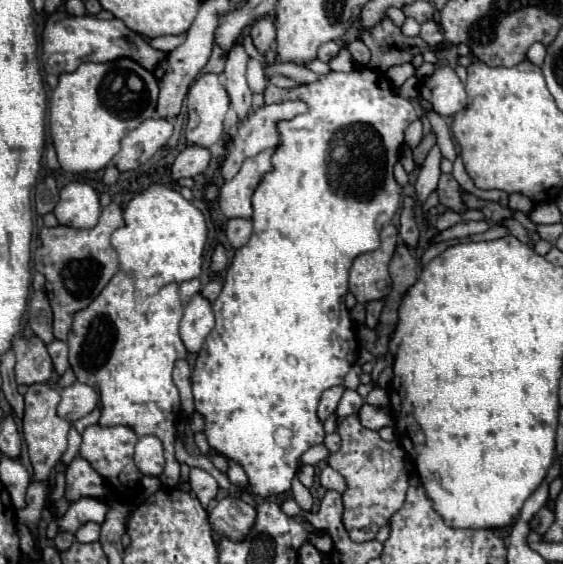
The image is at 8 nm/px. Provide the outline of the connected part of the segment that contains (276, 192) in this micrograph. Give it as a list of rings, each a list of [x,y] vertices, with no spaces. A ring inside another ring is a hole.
[[[359,68],[355,72],[343,74],[343,72],[329,72],[325,76],[319,78],[319,82],[315,84],[307,84],[307,86],[299,86],[293,90],[283,90],[277,88],[273,84],[267,86],[265,90],[265,104],[271,102],[281,102],[281,100],[305,100],[309,104],[309,112],[301,114],[293,120],[281,122],[277,124],[279,132],[281,132],[281,144],[277,146],[277,152],[273,156],[273,172],[265,174],[261,184],[257,186],[255,194],[253,194],[253,233],[252,236],[239,250],[235,250],[235,256],[231,260],[231,266],[225,274],[225,284],[223,290],[219,294],[219,298],[213,302],[213,310],[215,310],[215,328],[211,330],[211,334],[205,338],[205,346],[201,348],[201,352],[197,354],[195,360],[195,368],[193,368],[193,376],[191,376],[191,386],[193,386],[193,396],[195,396],[195,410],[197,414],[203,416],[205,420],[205,430],[203,434],[207,436],[207,442],[211,446],[211,450],[217,450],[217,454],[225,456],[227,460],[237,462],[249,478],[249,488],[253,494],[261,496],[261,498],[269,498],[269,496],[277,496],[283,494],[287,490],[291,490],[291,482],[297,476],[297,470],[301,466],[301,456],[315,444],[321,444],[325,438],[325,430],[323,430],[323,422],[317,416],[317,402],[321,398],[321,394],[337,384],[343,384],[343,378],[347,375],[352,365],[355,362],[358,342],[355,331],[340,331],[340,326],[349,324],[349,315],[340,314],[344,308],[344,298],[349,290],[349,270],[353,260],[367,250],[377,250],[379,248],[379,232],[385,224],[391,222],[391,218],[395,216],[395,212],[401,206],[401,186],[395,182],[393,176],[393,166],[397,162],[397,154],[399,154],[399,146],[403,144],[403,132],[405,128],[417,120],[417,108],[413,106],[411,100],[401,98],[393,92],[391,82],[381,74],[381,72],[373,72],[369,68]],[[279,430],[289,430],[291,436],[287,436],[287,440],[283,440],[283,436],[279,436]]]

